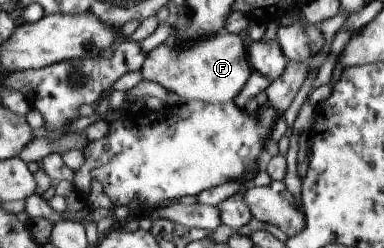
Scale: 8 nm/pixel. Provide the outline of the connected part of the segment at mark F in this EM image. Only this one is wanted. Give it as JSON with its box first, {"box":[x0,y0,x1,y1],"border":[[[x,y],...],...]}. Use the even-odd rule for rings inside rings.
{"box":[140,29,253,103],"border":[[[225,29],[216,35],[190,41],[182,47],[160,44],[147,55],[140,70],[144,80],[154,81],[176,93],[182,102],[194,100],[210,103],[234,101],[253,71],[246,59],[242,39]]]}

